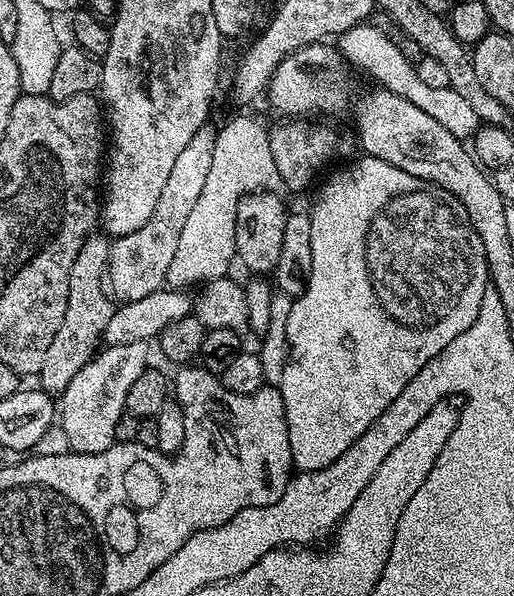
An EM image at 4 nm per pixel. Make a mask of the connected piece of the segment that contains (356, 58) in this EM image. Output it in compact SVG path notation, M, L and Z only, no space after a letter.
M362 22L345 30L341 35L341 41L343 58L348 65L368 72L379 83L376 85L382 91L405 98L405 102L413 102L417 110L425 110L429 118L434 118L439 125L445 126L445 130L449 130L449 134L453 134L458 140L466 141L474 137L476 130L481 126L477 113L458 96L457 90L447 87L443 82L430 84L429 81L422 80L418 72L420 69L411 64L409 58L405 58L401 50L397 50L394 42L385 34L381 34L381 30L377 30L370 22Z

